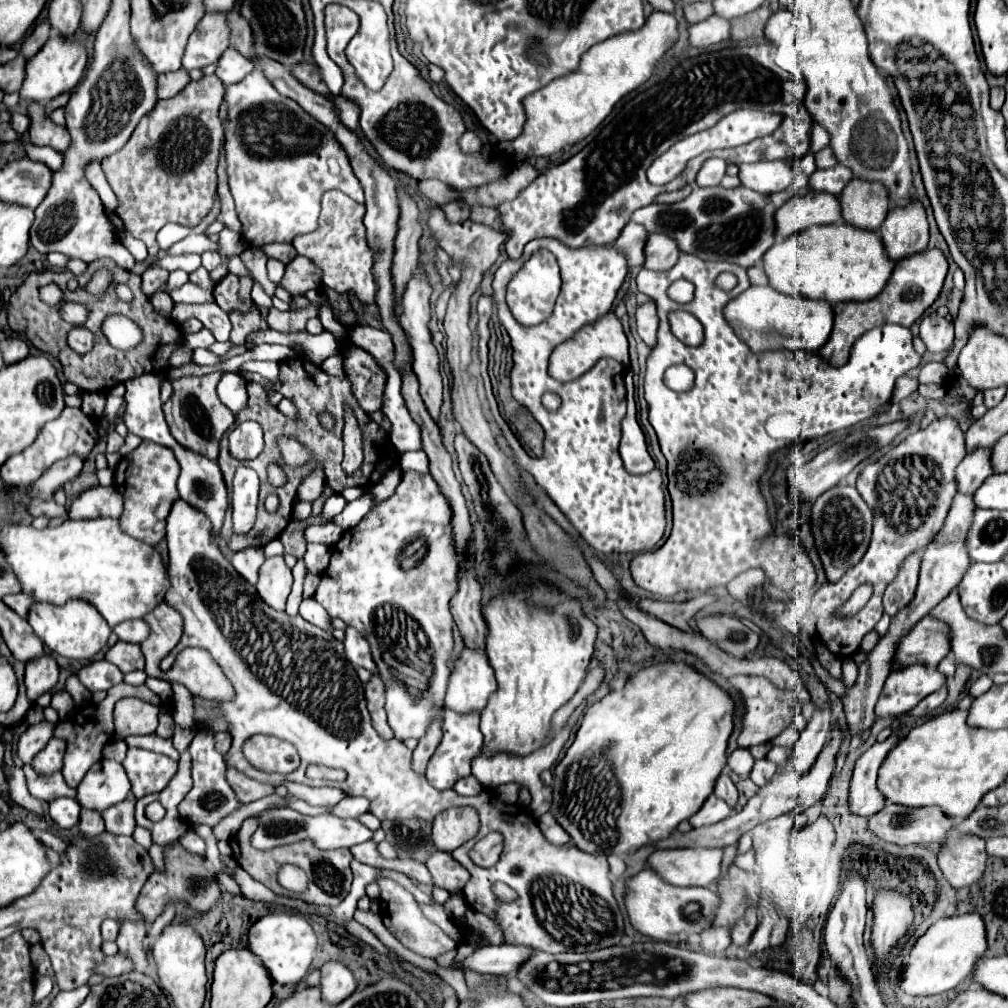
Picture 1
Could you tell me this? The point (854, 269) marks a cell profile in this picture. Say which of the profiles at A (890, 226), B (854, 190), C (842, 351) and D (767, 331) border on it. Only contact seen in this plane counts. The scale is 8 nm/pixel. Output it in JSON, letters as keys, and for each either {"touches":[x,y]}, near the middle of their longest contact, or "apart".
{"A":{"touches":[885,248]},"B":{"touches":[859,227]},"C":{"touches":[872,297]},"D":{"touches":[799,296]}}

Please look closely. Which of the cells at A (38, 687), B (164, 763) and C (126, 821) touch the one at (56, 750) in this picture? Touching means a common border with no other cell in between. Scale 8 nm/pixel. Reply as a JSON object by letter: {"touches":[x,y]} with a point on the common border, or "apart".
{"A":"apart","B":"apart","C":"apart"}

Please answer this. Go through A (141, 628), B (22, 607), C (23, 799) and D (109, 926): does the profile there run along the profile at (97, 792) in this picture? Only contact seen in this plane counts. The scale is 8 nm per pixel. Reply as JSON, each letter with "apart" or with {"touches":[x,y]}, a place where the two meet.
{"A":"apart","B":"apart","C":"apart","D":"apart"}

